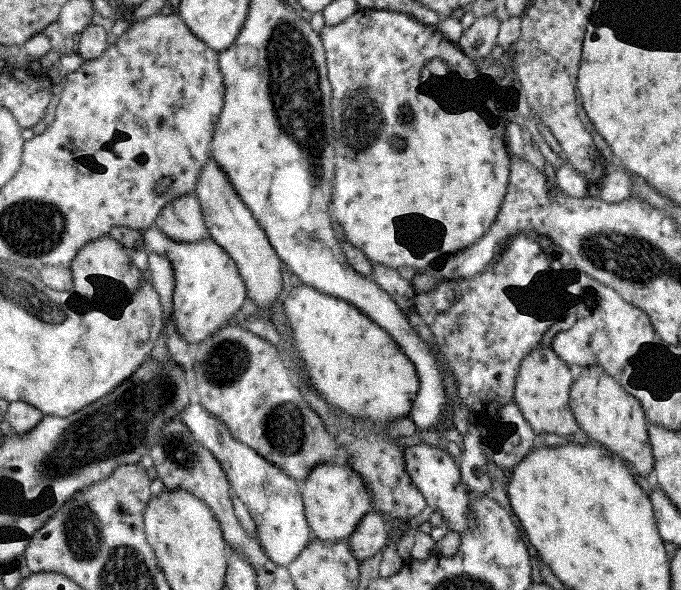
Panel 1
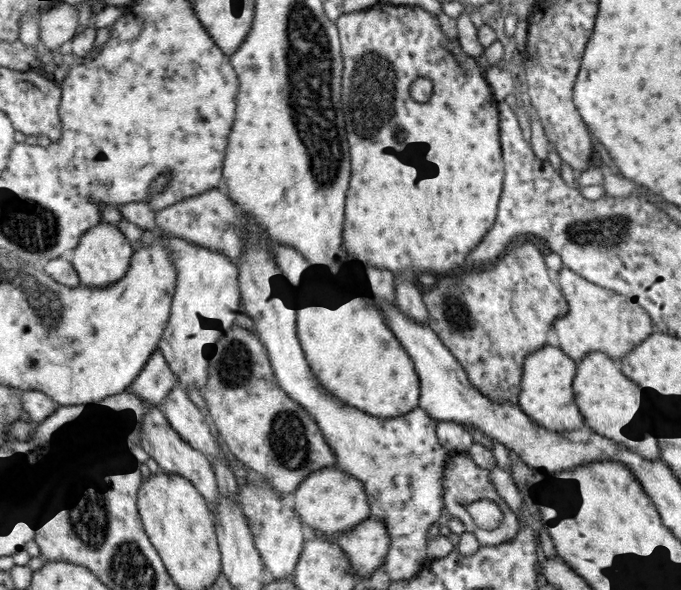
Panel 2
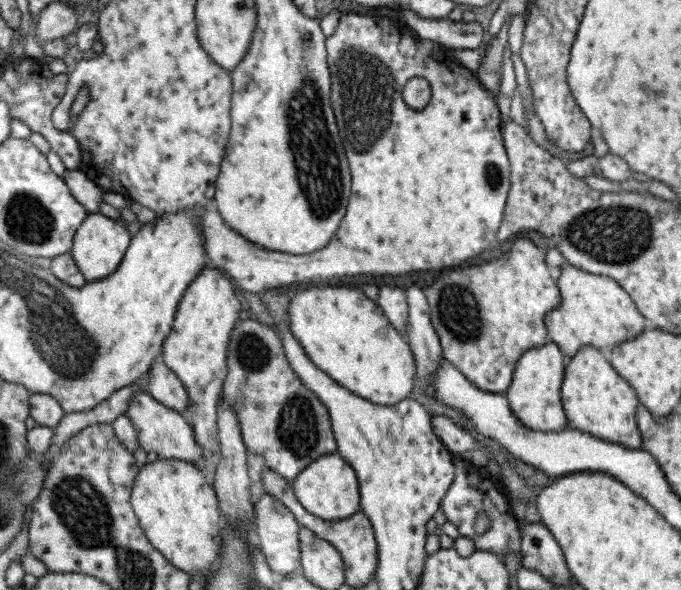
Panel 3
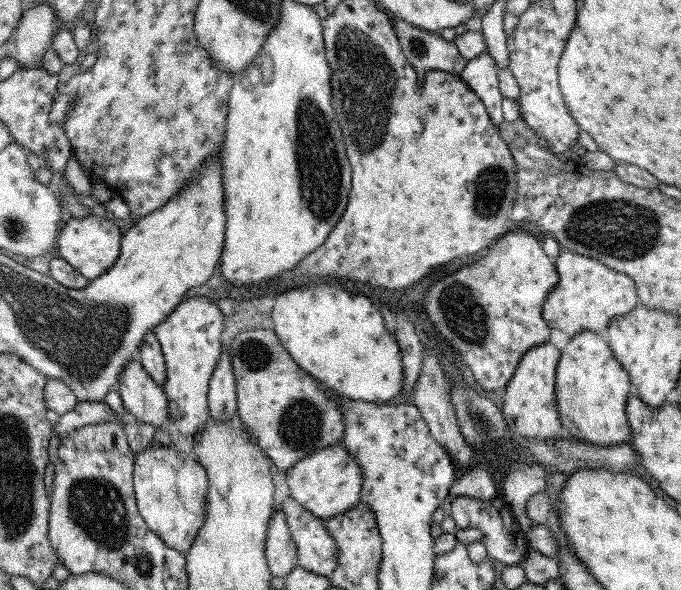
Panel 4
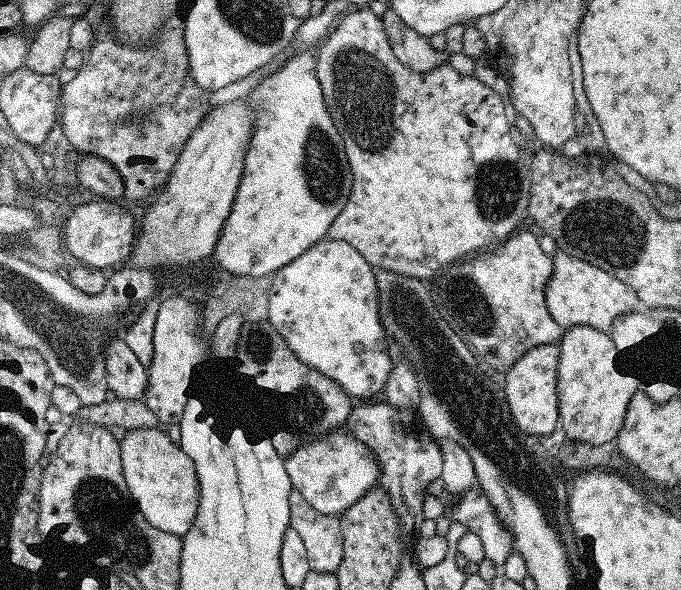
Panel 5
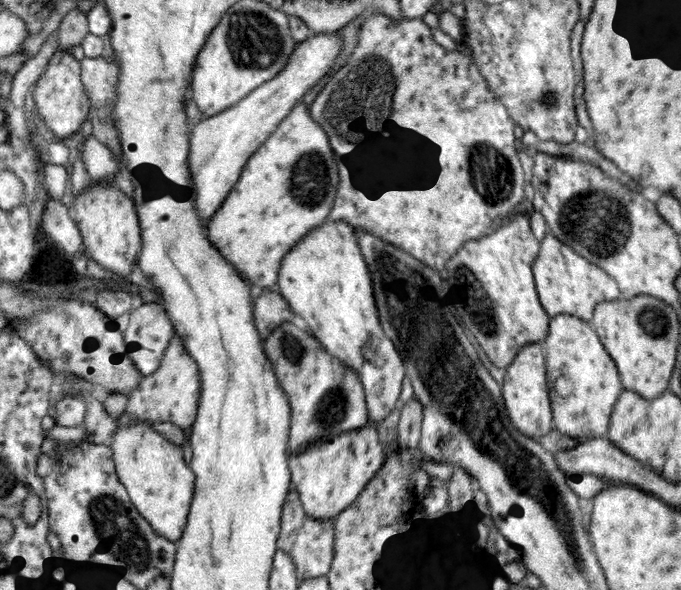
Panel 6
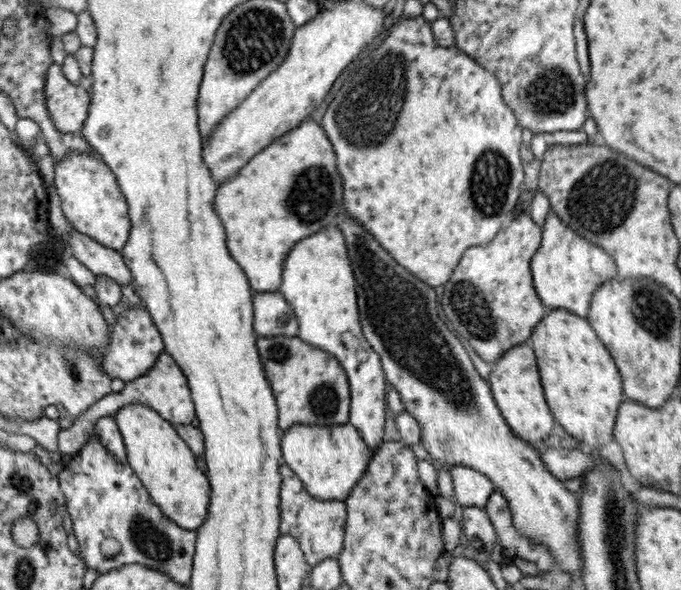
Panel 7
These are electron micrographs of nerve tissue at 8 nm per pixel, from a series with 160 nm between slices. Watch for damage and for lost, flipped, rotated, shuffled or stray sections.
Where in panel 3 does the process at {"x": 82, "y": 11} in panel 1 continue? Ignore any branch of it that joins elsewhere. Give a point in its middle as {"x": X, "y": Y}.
{"x": 59, "y": 19}

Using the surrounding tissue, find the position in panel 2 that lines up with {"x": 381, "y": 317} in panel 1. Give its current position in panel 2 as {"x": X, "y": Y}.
{"x": 383, "y": 319}

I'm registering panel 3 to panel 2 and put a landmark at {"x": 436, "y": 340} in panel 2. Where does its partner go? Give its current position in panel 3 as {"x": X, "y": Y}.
{"x": 431, "y": 338}

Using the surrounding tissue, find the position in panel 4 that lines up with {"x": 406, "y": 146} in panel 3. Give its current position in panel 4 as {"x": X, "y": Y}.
{"x": 403, "y": 150}

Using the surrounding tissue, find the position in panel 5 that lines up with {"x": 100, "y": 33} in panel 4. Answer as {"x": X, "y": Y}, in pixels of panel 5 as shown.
{"x": 95, "y": 37}

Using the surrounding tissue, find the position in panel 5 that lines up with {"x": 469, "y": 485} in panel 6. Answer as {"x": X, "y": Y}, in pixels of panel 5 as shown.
{"x": 470, "y": 484}

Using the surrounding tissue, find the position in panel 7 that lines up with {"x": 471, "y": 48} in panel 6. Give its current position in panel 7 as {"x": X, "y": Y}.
{"x": 478, "y": 42}

